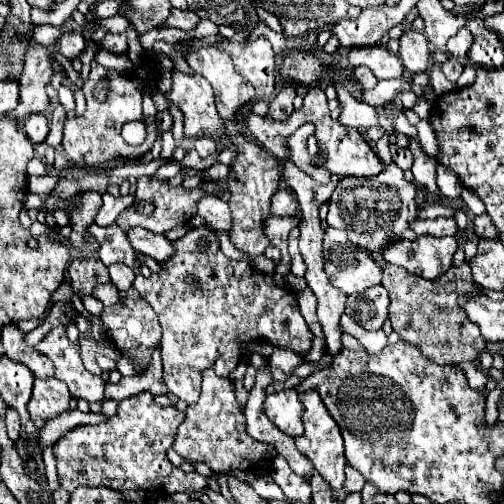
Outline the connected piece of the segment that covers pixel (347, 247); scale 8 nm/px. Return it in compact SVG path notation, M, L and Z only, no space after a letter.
M329 227L325 231L325 273L331 283L351 293L365 293L381 283L381 267L359 247L355 247L347 233Z

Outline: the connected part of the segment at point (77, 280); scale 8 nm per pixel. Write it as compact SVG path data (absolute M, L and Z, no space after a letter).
M95 257L73 259L67 271L69 271L69 277L71 277L73 291L79 293L81 297L91 295L93 287L97 287L99 283L109 283L111 281L107 267Z

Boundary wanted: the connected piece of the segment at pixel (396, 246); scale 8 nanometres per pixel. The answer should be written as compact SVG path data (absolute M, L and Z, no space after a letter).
M417 235L413 241L399 239L387 245L383 249L383 259L387 263L407 269L409 273L433 281L453 265L455 251L457 251L455 237Z

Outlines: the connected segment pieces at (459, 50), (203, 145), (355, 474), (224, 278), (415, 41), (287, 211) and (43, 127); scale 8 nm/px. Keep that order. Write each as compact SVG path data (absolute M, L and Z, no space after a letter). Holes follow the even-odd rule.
M461 27L449 41L447 41L447 51L451 57L457 57L457 59L463 59L469 51L469 47L473 45L473 35L467 27Z
M201 135L201 137L195 137L195 151L199 153L199 157L209 157L215 153L215 147L217 147L217 141L211 137L211 135Z
M347 465L347 467L345 467L345 475L347 475L347 479L345 479L345 489L349 489L351 493L363 489L365 479L363 479L363 475L361 475L357 469L353 469L353 467Z
M201 227L191 229L185 237L175 241L175 255L167 259L161 273L153 273L151 277L137 275L133 287L151 303L155 313L159 315L159 325L163 329L161 337L161 357L163 357L163 379L173 395L183 399L185 403L195 403L201 391L201 373L205 369L213 369L219 377L229 377L229 373L239 365L245 343L249 341L269 341L275 347L289 347L299 355L305 355L311 347L313 333L309 331L299 305L297 293L289 287L277 287L271 275L259 273L251 263L233 261L225 257L219 249L217 237ZM205 239L207 247L201 249L199 241Z
M405 31L399 39L399 59L409 73L423 73L429 69L429 41L419 31Z
M281 187L275 195L273 195L273 203L271 203L271 211L273 215L281 215L281 217L293 217L299 211L299 203L295 199L295 195L287 189Z
M39 113L31 115L25 121L25 131L27 131L27 135L29 135L29 139L33 143L43 143L45 137L47 137L47 133L49 133L49 121L47 121L47 117L39 115Z

